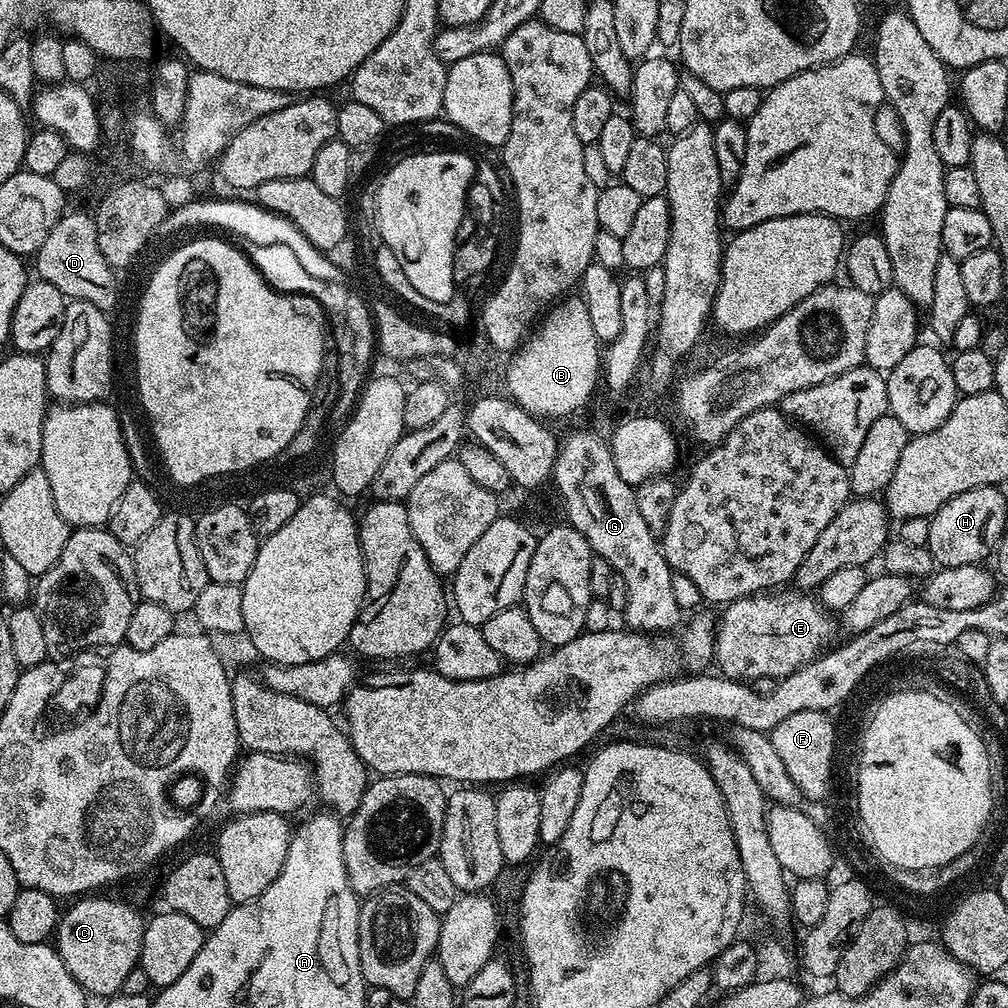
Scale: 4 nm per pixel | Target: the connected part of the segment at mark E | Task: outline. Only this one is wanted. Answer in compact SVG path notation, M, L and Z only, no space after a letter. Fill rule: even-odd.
M791 591L780 597L776 594L744 596L721 611L724 613L720 620L718 616L714 653L714 664L720 667L717 668L719 675L741 682L761 677L777 681L815 660L833 643L836 628L838 632L837 621L836 624L832 621L835 620L833 613L815 595Z

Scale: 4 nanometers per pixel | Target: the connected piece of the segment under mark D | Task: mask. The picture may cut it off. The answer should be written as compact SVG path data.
M65 211L35 253L34 261L35 275L50 282L50 286L58 286L69 301L90 302L105 310L115 306L117 273L108 265L106 258L102 258L102 250L98 250L98 230L89 213L87 216L84 212Z

